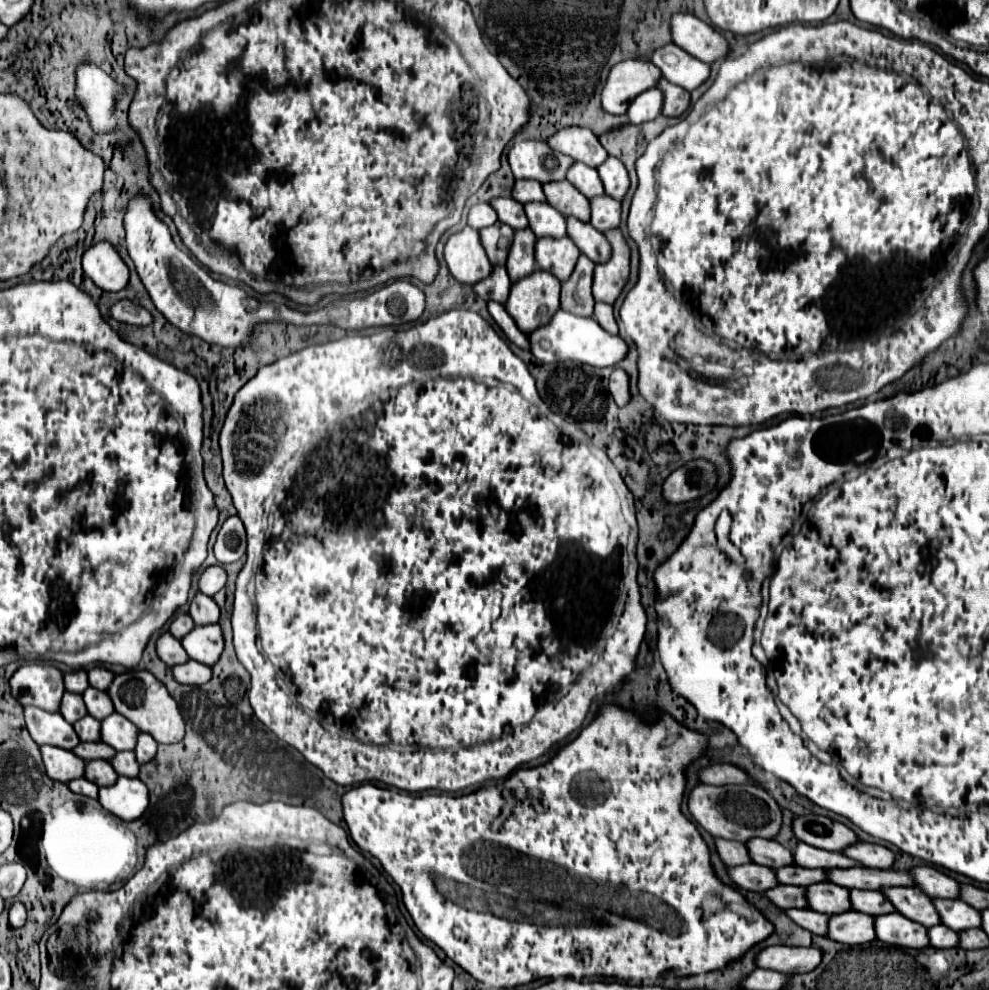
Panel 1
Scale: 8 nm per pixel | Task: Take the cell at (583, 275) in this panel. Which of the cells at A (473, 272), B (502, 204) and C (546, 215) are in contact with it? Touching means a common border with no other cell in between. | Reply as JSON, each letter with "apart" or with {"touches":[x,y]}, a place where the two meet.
{"A":"apart","B":"apart","C":"apart"}

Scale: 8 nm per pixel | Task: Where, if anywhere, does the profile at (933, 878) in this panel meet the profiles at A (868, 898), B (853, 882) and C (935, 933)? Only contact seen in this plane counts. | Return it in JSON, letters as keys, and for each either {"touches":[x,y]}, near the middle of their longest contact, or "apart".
{"A":"apart","B":{"touches":[912,878]},"C":"apart"}

